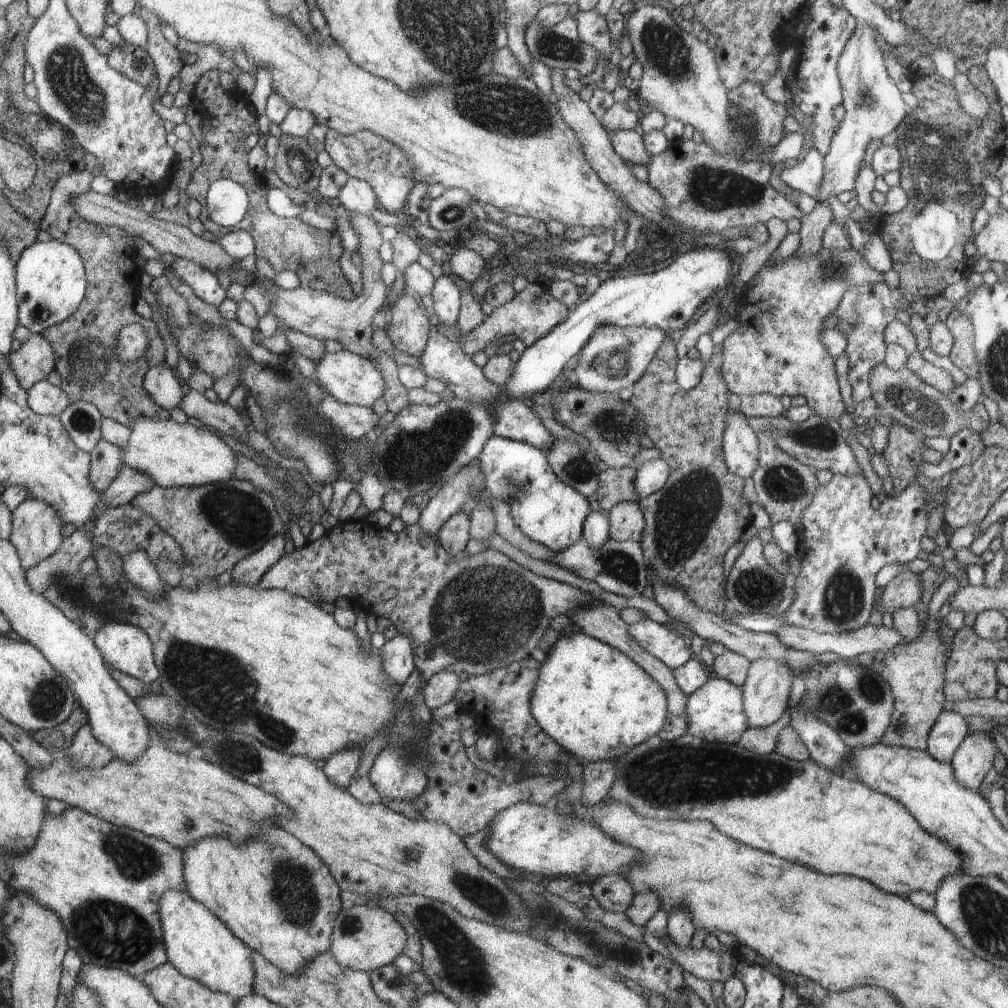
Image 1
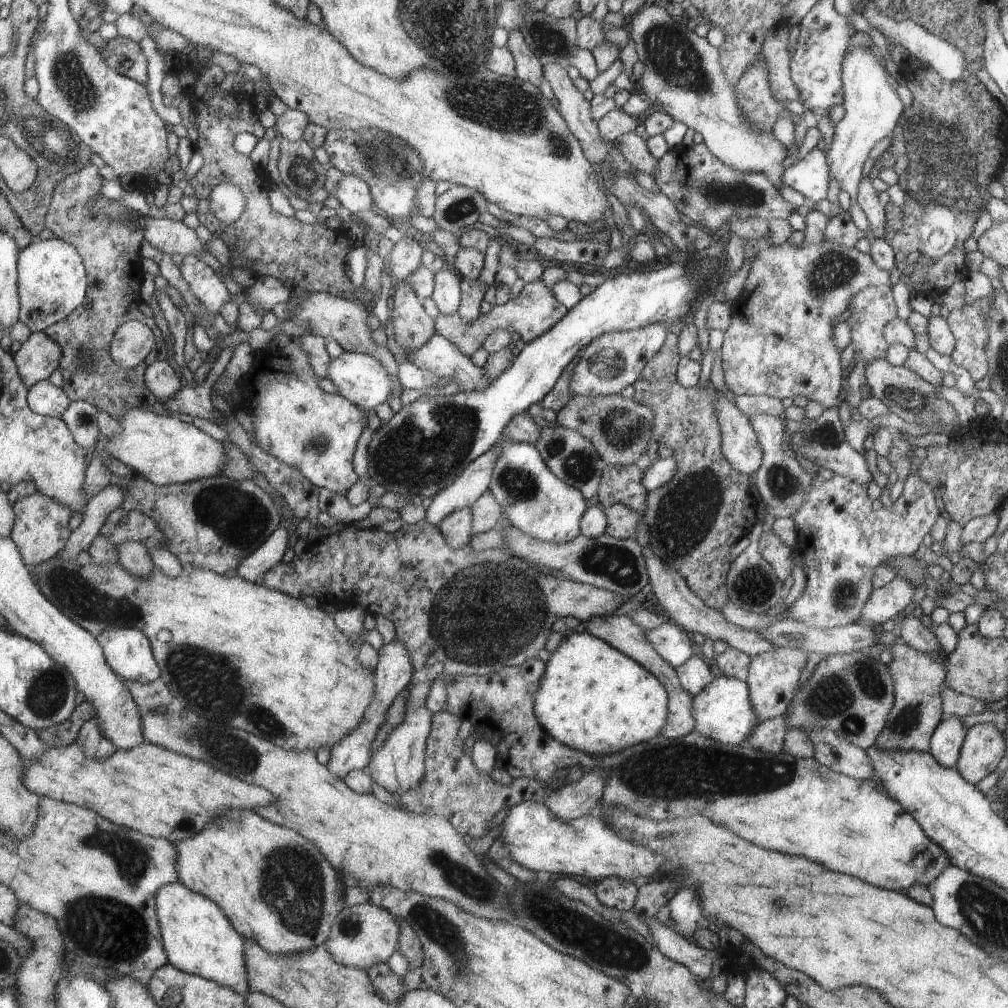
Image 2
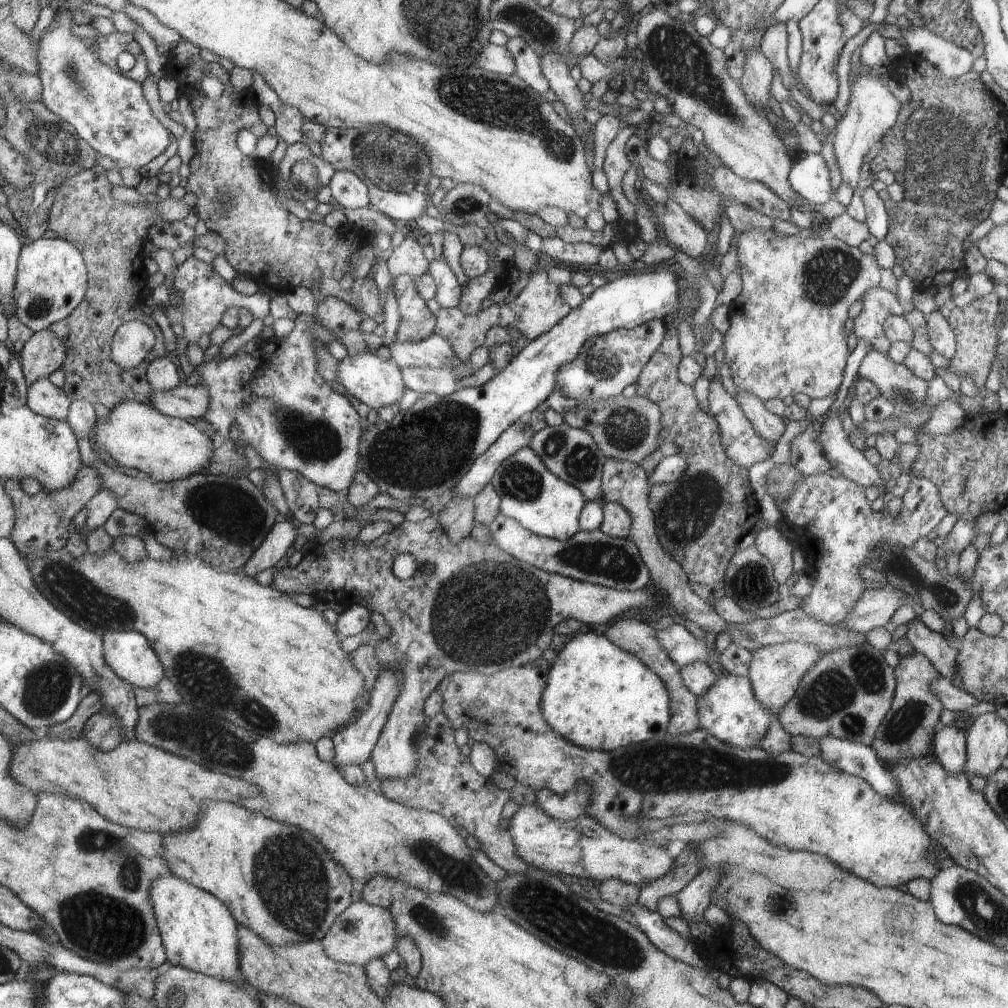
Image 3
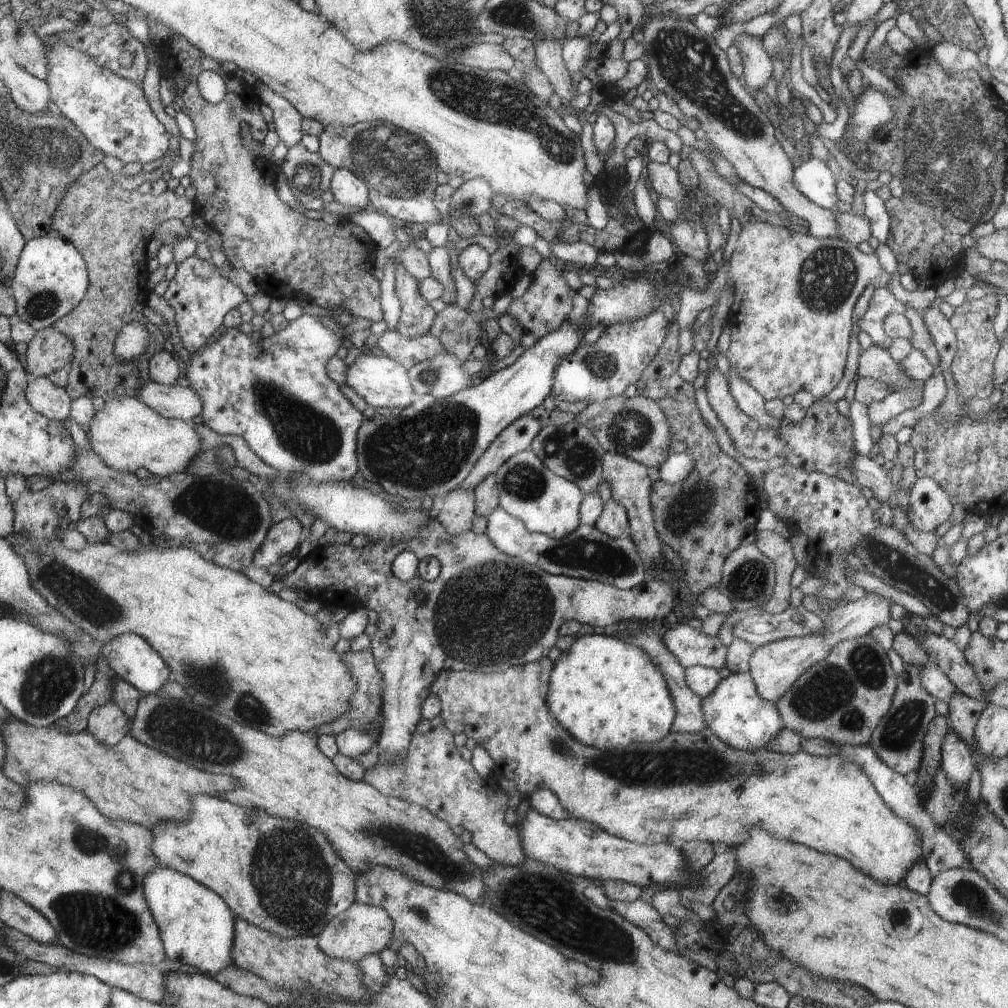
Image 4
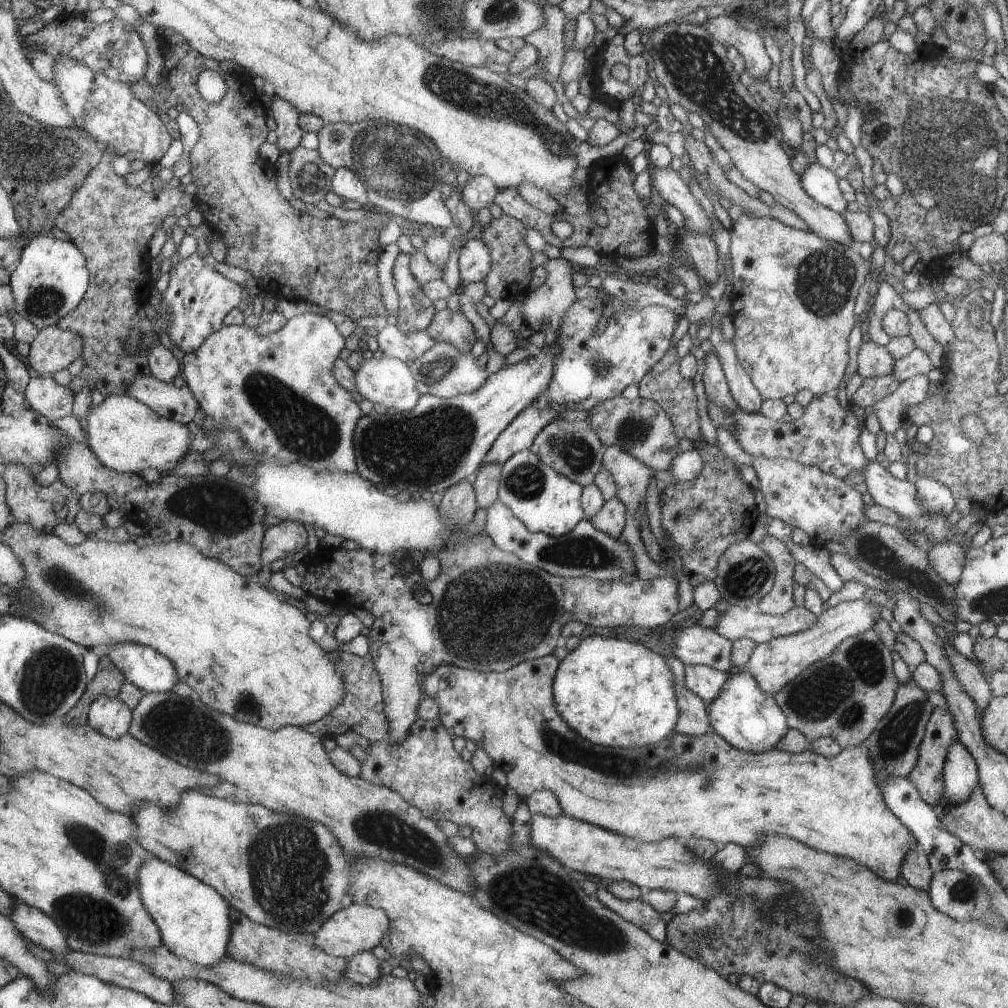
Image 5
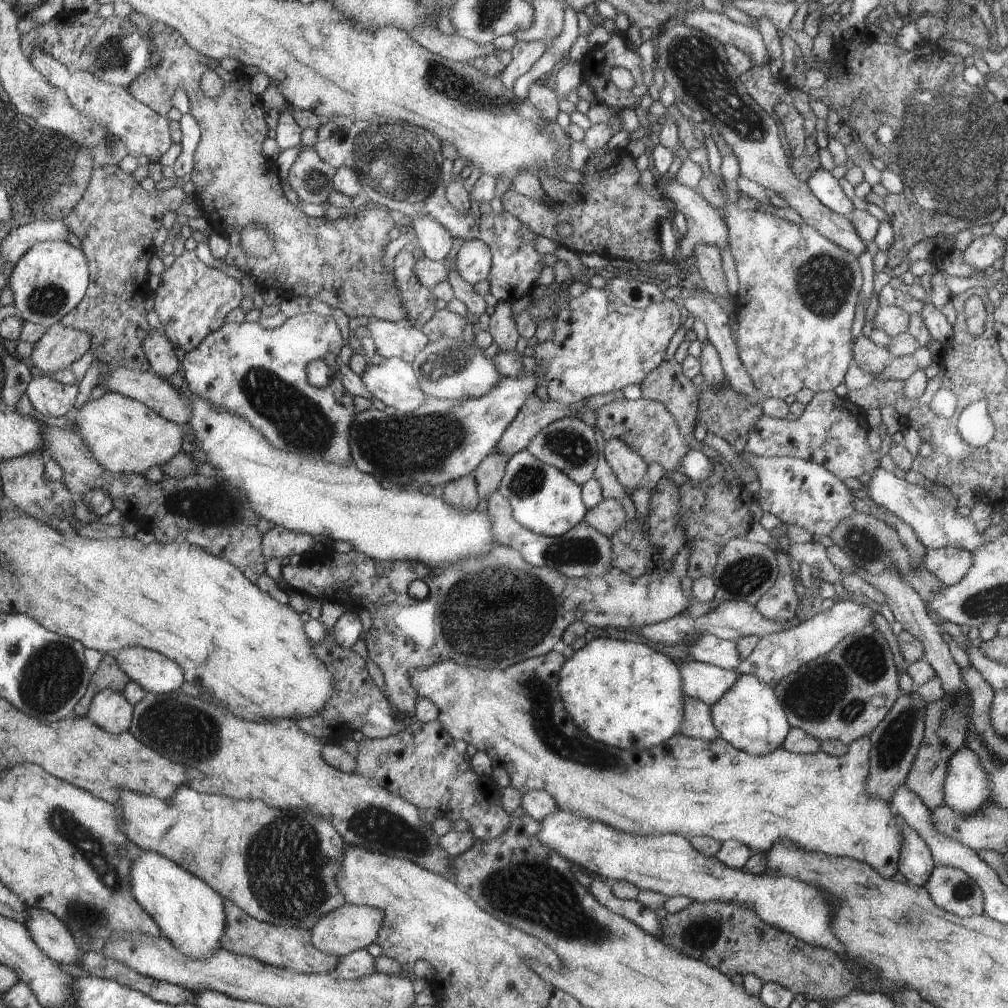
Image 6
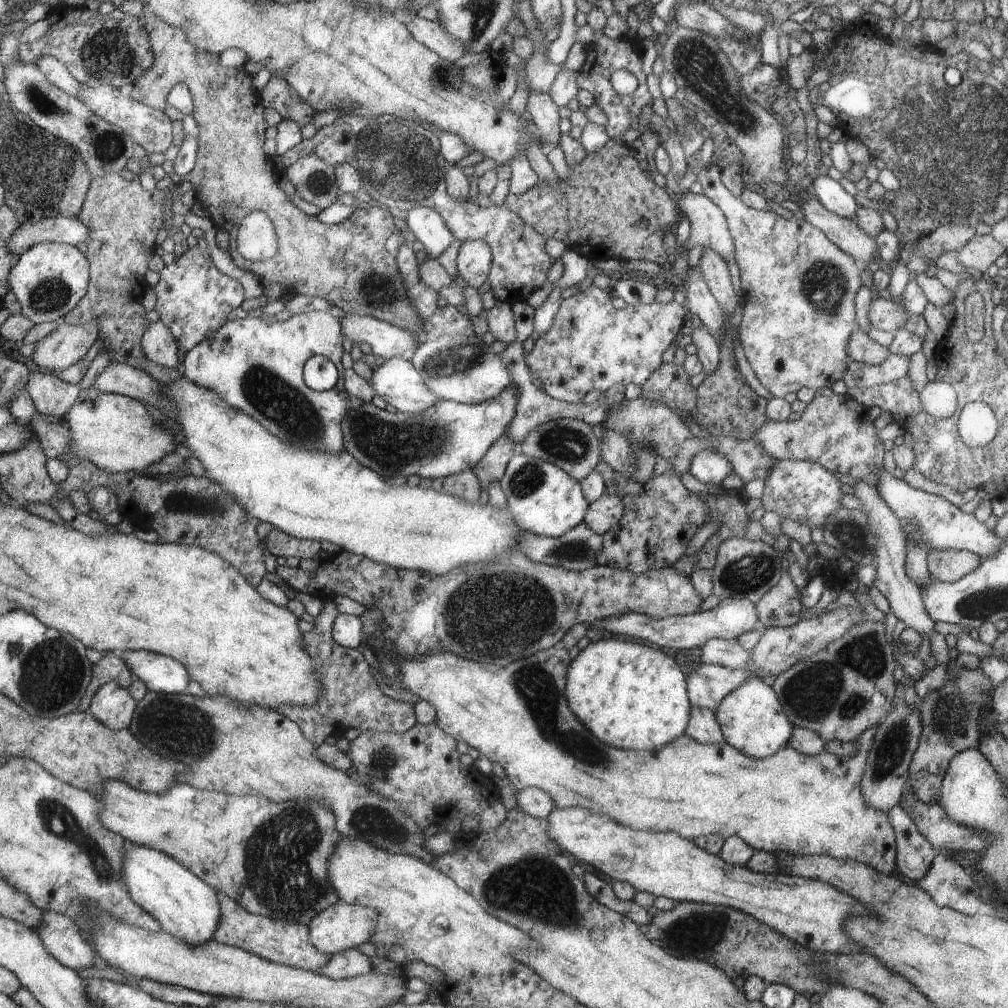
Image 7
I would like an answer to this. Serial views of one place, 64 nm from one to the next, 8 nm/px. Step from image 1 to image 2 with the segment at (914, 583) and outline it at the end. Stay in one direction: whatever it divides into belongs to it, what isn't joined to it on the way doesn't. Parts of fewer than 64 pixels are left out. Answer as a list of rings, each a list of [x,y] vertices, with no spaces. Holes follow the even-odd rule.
[[[896,575],[891,582],[872,591],[858,624],[873,628],[888,619],[894,619],[912,602],[915,589],[905,576]]]

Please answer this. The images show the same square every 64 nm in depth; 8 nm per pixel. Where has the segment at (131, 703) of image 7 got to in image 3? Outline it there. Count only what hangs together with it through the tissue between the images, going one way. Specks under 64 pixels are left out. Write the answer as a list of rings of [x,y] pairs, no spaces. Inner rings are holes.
[[[104,706],[104,710],[93,714],[84,723],[81,736],[102,752],[114,750],[121,743],[120,725],[117,718]]]

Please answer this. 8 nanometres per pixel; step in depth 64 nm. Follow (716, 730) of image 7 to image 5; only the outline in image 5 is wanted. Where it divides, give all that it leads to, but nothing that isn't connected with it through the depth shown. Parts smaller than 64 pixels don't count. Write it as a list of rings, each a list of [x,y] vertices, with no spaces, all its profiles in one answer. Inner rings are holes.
[[[664,654],[664,656],[676,676],[677,704],[681,712],[676,732],[700,736],[713,731],[707,713],[707,702],[688,690],[685,685],[685,664],[675,655]]]

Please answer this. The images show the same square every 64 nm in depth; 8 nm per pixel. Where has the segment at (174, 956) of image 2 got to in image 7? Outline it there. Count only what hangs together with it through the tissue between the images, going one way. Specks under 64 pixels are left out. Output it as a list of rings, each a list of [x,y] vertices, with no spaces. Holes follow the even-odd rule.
[[[130,842],[126,850],[123,879],[129,896],[158,920],[161,930],[194,947],[212,941],[221,922],[217,890],[166,853]]]

